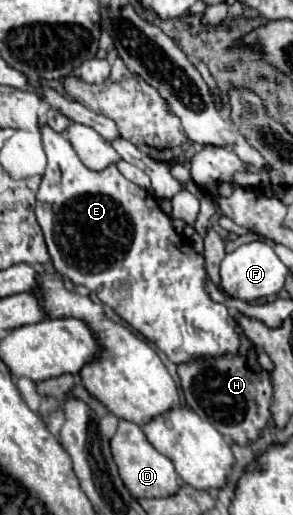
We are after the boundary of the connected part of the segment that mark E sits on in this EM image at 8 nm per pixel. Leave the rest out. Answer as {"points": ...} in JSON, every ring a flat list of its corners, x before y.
{"points":[[44,126,42,140,48,166,36,194,36,218,44,232,48,254,56,272,70,278,74,284,82,284,96,292,106,306,110,306,144,338,152,340,174,364,188,362,198,356,238,352,240,342,234,332,234,318,230,310,212,302,204,292,204,258,194,252,190,240,186,246,186,240,172,228,172,220,162,212,156,198,126,180,114,164,102,172,88,170,64,134]]}

